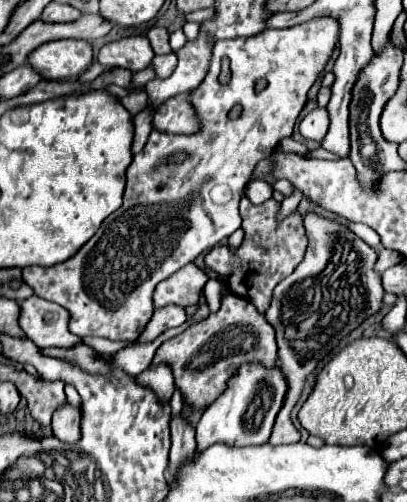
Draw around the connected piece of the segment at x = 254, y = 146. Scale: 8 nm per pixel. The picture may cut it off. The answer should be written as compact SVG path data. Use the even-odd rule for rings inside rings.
M314 18L306 24L300 24L300 26L294 26L294 28L284 28L284 30L276 30L276 28L270 28L266 30L266 34L258 34L254 38L234 38L234 40L218 40L216 46L214 46L214 58L212 58L212 64L210 64L210 72L206 76L206 80L202 82L200 88L192 90L192 104L198 112L198 116L202 118L202 132L198 134L192 134L192 136L180 136L180 134L160 134L156 130L152 130L150 138L148 138L148 144L144 146L144 150L140 154L134 156L132 164L128 166L128 172L126 172L126 192L124 192L124 204L122 208L118 208L114 214L110 214L102 226L98 228L98 232L78 250L78 254L74 254L70 260L66 262L60 262L60 264L54 264L50 268L44 268L44 266L30 266L30 268L24 268L24 278L26 282L34 288L36 296L44 298L44 300L50 300L50 302L56 302L60 306L64 306L68 312L70 312L70 332L76 334L76 336L102 336L102 338L108 338L108 340L136 340L142 330L146 328L146 322L152 318L154 314L154 300L152 300L152 294L154 294L154 288L158 282L166 280L168 276L172 276L176 270L180 270L182 266L186 266L188 262L194 262L198 254L202 254L204 250L208 248L214 248L220 240L228 238L234 230L240 228L242 220L240 220L240 214L238 214L238 204L240 204L240 198L244 196L244 188L246 184L250 182L250 176L256 168L256 164L264 158L268 158L280 144L282 138L288 138L292 136L292 128L294 128L294 122L300 114L300 110L304 108L306 100L308 100L308 90L310 86L316 82L318 74L324 70L336 42L338 42L338 22L334 18ZM228 56L230 58L230 68L232 68L232 78L230 82L224 86L224 88L214 88L214 80L218 80L220 76L220 64L222 64L222 58ZM258 80L264 80L266 86L262 90L254 90L254 84ZM240 104L242 106L242 116L240 118L230 118L230 110ZM174 152L184 152L186 154L186 160L182 162L170 162L170 156Z

